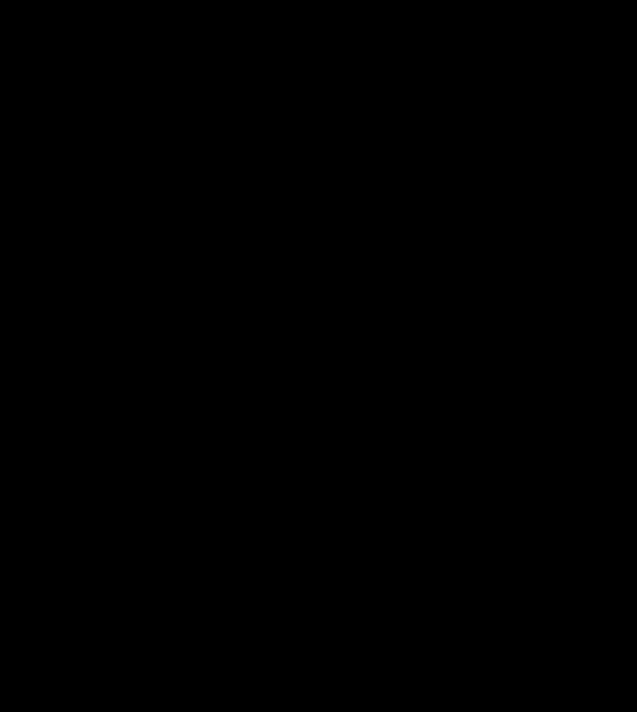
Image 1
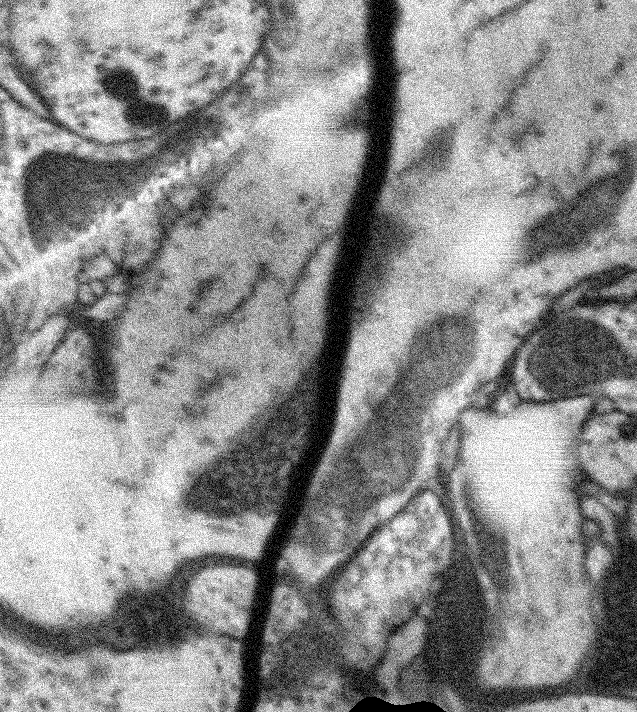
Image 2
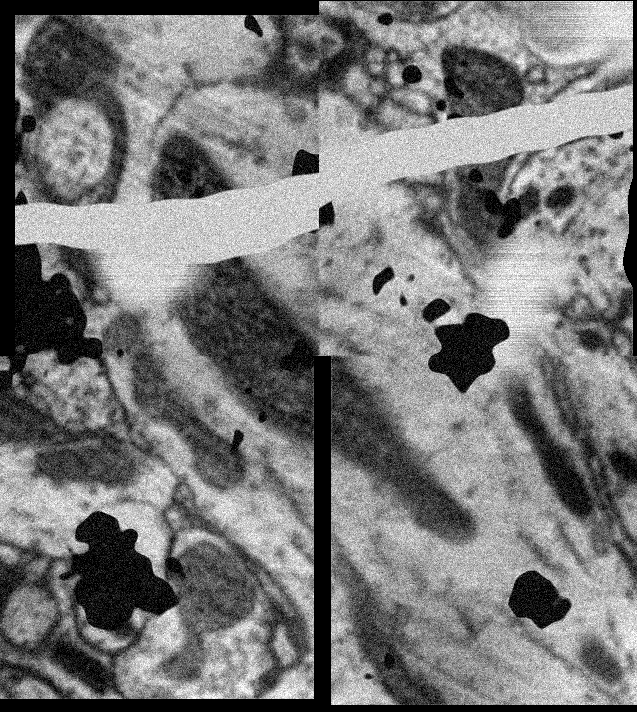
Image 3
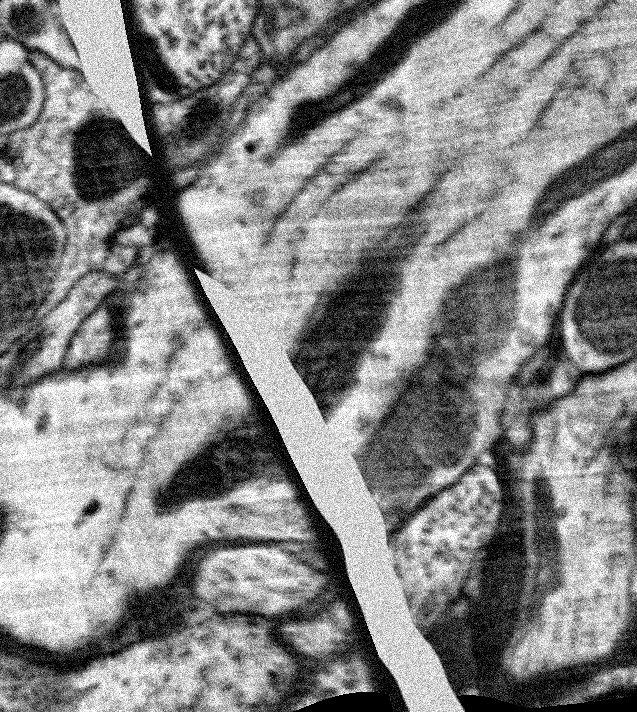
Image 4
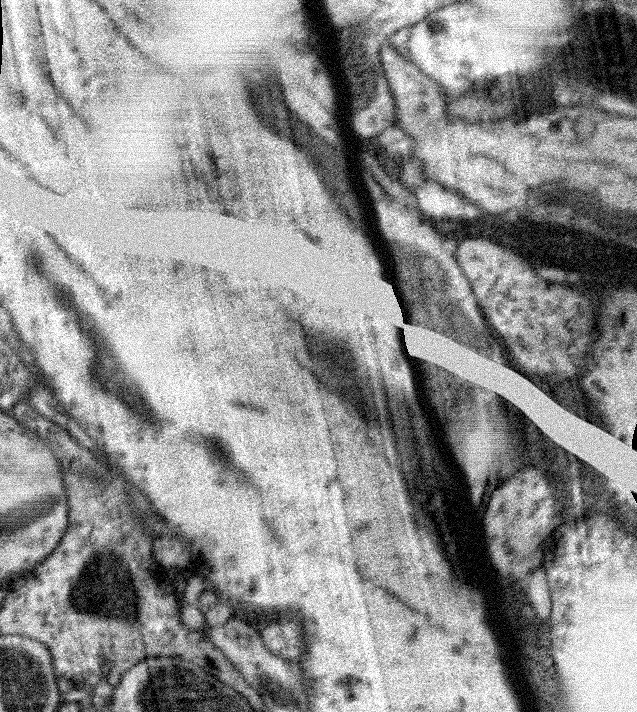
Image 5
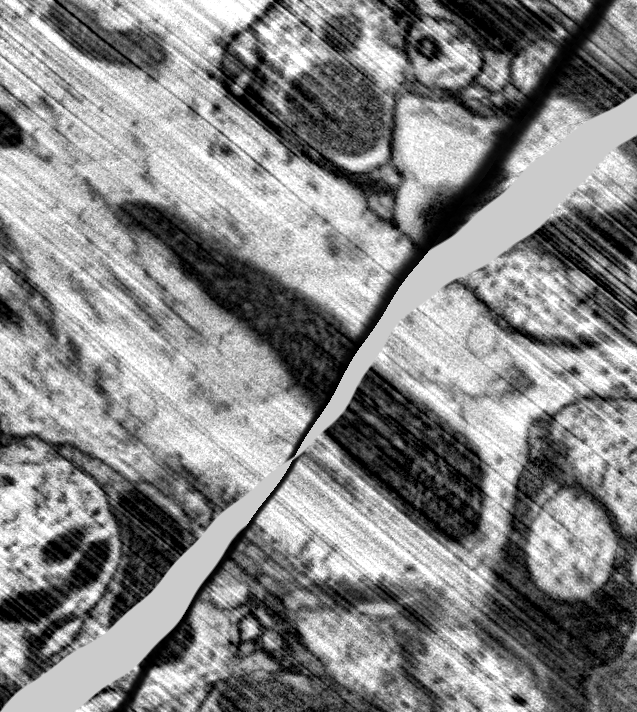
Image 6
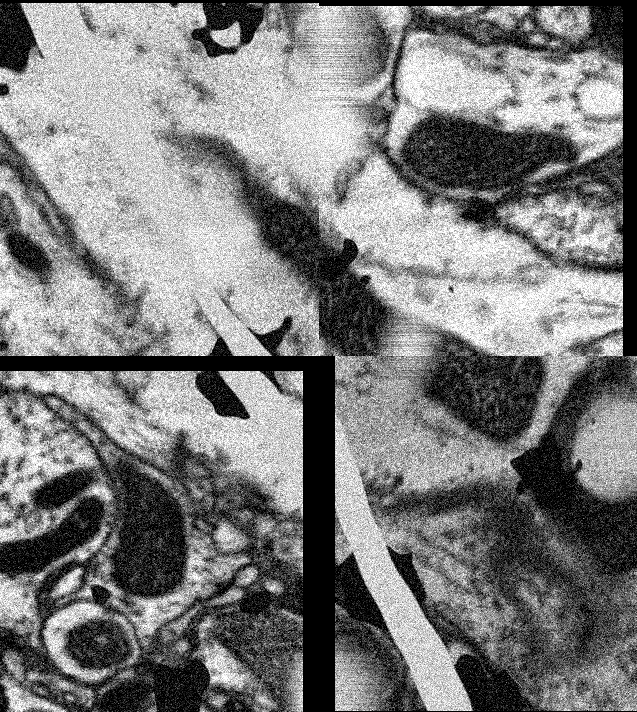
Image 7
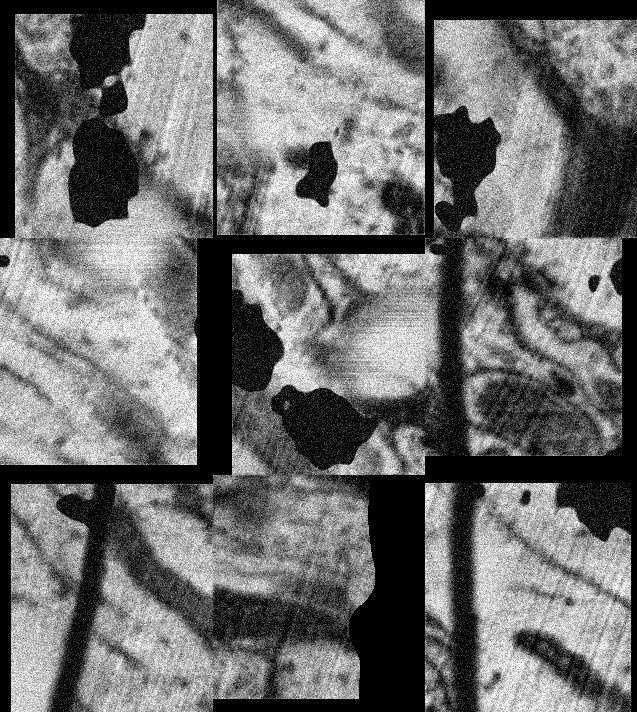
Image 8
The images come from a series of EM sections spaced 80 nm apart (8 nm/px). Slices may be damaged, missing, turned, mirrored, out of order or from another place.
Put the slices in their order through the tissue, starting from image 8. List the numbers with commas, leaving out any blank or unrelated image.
8, 5, 4, 2, 3, 6, 7

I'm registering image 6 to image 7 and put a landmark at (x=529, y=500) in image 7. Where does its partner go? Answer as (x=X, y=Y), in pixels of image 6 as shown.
(x=476, y=599)

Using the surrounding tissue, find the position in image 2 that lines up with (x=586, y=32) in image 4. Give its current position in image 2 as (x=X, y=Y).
(x=502, y=95)

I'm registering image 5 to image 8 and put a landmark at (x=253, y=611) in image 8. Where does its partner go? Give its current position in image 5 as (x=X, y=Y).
(x=560, y=243)

